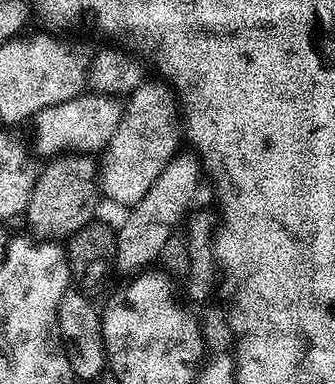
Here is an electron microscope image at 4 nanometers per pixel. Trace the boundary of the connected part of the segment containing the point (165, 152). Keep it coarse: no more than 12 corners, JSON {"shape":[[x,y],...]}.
{"shape":[[164,82],[127,96],[99,190],[132,207],[180,149]]}

